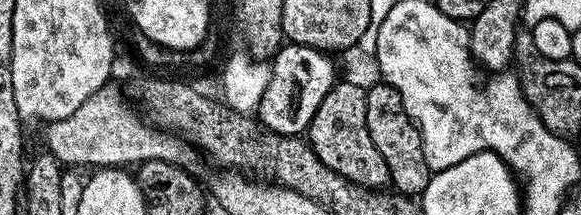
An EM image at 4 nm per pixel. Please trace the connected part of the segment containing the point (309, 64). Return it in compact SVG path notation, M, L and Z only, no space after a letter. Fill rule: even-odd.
M284 42L270 60L271 75L269 85L262 94L258 105L260 112L266 111L268 127L281 135L304 134L313 121L321 101L337 82L335 63L330 54L306 47L300 43Z

